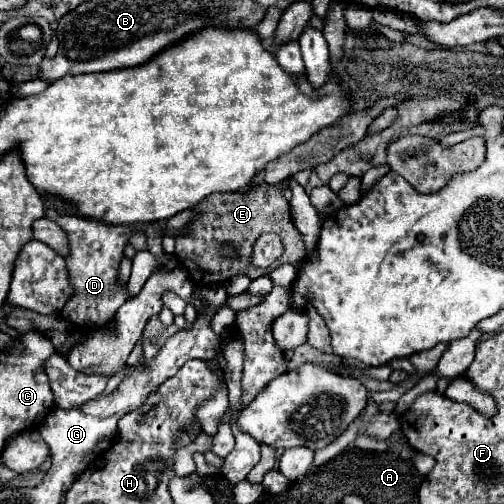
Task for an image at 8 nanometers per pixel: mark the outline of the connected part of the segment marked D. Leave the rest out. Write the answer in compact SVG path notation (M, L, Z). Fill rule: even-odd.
M46 208L44 214L48 220L54 220L68 238L68 282L72 286L72 296L68 298L66 306L62 308L62 316L72 320L74 324L104 324L108 318L116 314L116 310L128 300L128 284L122 286L118 278L120 258L124 254L124 246L132 234L128 226L108 226L104 222L96 222L94 218L84 218L76 214L62 214L56 208Z

